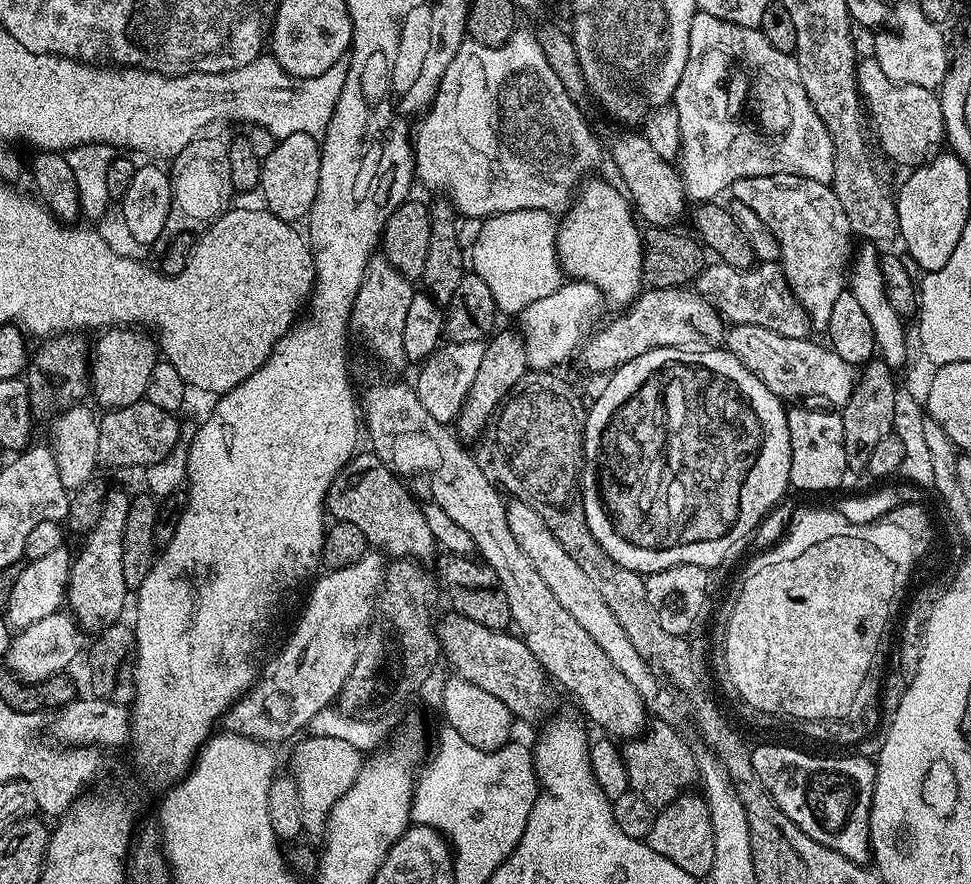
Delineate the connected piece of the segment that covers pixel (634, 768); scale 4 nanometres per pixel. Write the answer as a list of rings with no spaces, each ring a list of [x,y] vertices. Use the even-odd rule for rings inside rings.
[[[656,718],[647,725],[643,734],[629,739],[625,743],[628,745],[622,748],[629,789],[646,798],[646,802],[650,802],[657,810],[685,795],[691,789],[688,787],[700,779],[698,759],[692,753],[691,746],[676,731],[673,725]]]

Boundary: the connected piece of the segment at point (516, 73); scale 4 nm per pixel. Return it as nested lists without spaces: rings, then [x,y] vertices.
[[[517,30],[512,33],[512,37],[506,43],[499,44],[497,48],[487,48],[476,40],[465,39],[458,50],[458,54],[454,54],[454,62],[450,62],[450,66],[446,66],[446,74],[442,74],[440,85],[430,107],[423,113],[419,123],[415,125],[415,179],[419,183],[421,180],[426,187],[440,192],[436,194],[443,194],[447,197],[461,217],[479,216],[487,218],[497,216],[503,212],[513,212],[514,210],[542,210],[553,214],[563,214],[568,211],[573,203],[574,193],[581,181],[589,175],[587,172],[600,164],[600,140],[592,133],[592,128],[588,125],[583,110],[576,105],[576,100],[577,97],[563,84],[562,78],[558,78],[558,74],[546,60],[546,54],[543,53],[539,39],[533,33],[531,36],[528,32]]]

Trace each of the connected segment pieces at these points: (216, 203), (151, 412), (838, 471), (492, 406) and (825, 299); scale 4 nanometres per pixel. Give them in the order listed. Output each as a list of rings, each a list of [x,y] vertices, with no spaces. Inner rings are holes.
[[[208,130],[196,136],[171,161],[172,201],[166,218],[165,233],[191,232],[208,229],[223,212],[233,207],[234,189],[230,182],[230,136],[220,130]]]
[[[146,398],[134,402],[130,406],[122,406],[121,408],[113,408],[105,411],[103,415],[98,420],[100,426],[98,430],[98,458],[105,465],[107,463],[121,464],[124,468],[140,468],[139,470],[146,470],[151,464],[162,462],[162,458],[169,456],[181,443],[180,424],[176,421],[177,417],[173,413],[154,406]]]
[[[791,408],[787,409],[788,413],[788,429],[790,430],[790,478],[788,479],[789,485],[793,489],[797,488],[800,492],[828,492],[831,488],[836,488],[843,482],[844,476],[848,472],[846,446],[843,442],[843,418],[841,413],[836,410],[826,410],[823,412],[820,408]]]
[[[497,331],[485,343],[485,354],[479,363],[478,374],[471,383],[466,394],[464,405],[455,418],[454,428],[465,441],[479,441],[481,433],[487,427],[490,419],[497,413],[497,409],[508,396],[508,392],[529,371],[528,354],[519,331]],[[468,439],[468,440],[467,440]]]
[[[766,174],[738,178],[738,182],[732,184],[730,196],[732,200],[750,206],[774,234],[780,247],[778,263],[790,290],[808,311],[811,327],[827,329],[830,309],[838,294],[846,290],[846,273],[854,252],[854,233],[835,192],[828,184],[805,176]]]

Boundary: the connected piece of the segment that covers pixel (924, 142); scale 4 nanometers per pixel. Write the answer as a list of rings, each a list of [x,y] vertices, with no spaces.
[[[875,58],[861,59],[857,63],[856,87],[867,115],[868,112],[872,115],[880,148],[894,163],[919,166],[945,143],[942,106],[939,95],[933,89],[899,84],[886,78],[886,74],[882,74],[882,66],[878,66]]]

